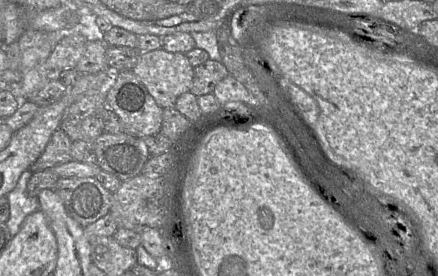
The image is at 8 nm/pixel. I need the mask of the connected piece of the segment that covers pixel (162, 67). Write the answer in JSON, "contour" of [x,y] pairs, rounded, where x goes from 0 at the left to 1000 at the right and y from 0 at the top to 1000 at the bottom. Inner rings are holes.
{"contour":[[[370,174],[317,196],[301,261],[370,391],[395,391],[406,351],[434,330],[443,246],[422,196]]]}

